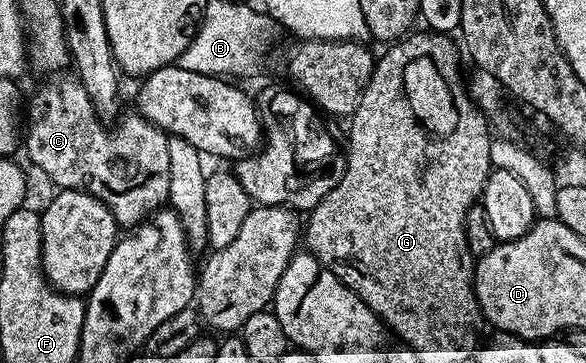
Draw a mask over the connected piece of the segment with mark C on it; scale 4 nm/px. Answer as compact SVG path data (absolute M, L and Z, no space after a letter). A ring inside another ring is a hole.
M60 71L48 76L47 81L31 97L25 109L25 151L27 157L59 189L82 189L103 201L121 227L134 227L146 221L156 209L168 204L169 147L168 134L146 121L137 111L124 112L110 127L99 120L93 103L78 76L71 71Z

